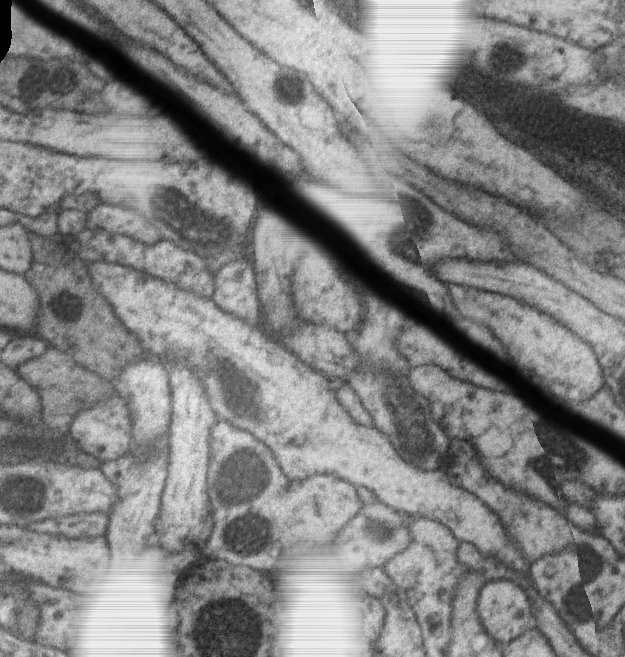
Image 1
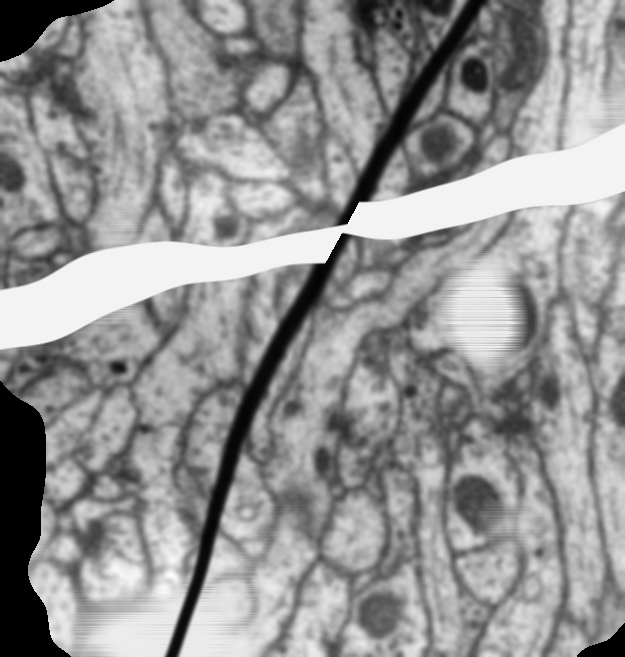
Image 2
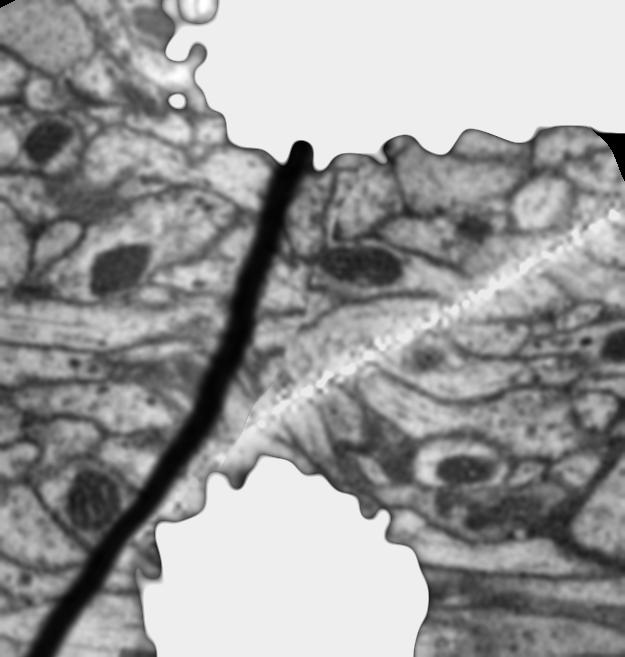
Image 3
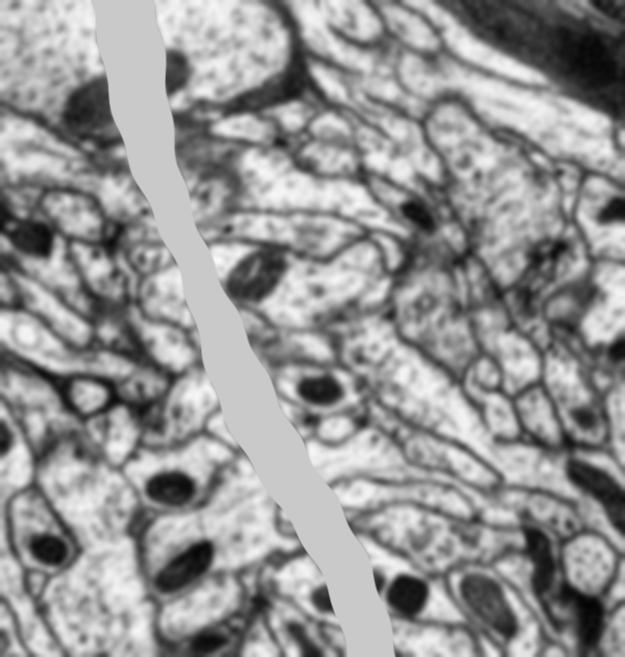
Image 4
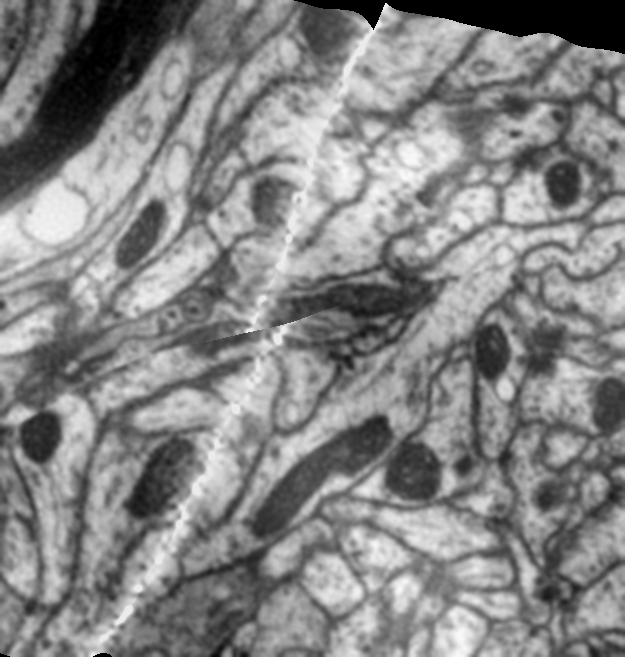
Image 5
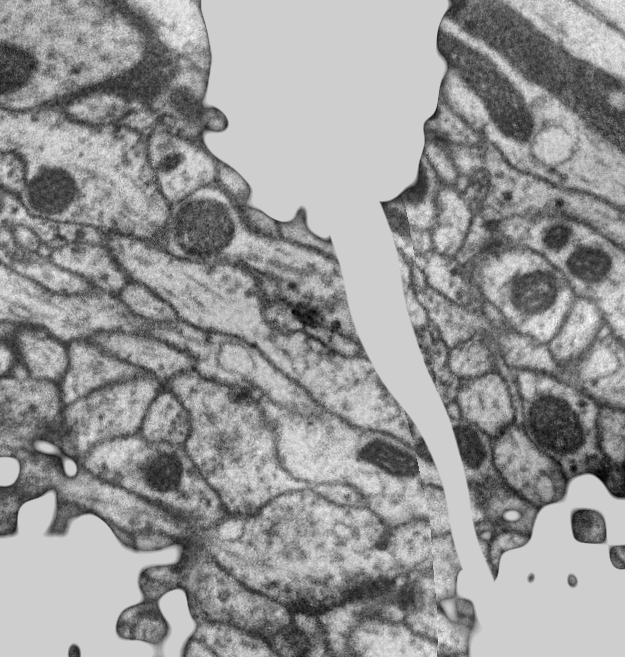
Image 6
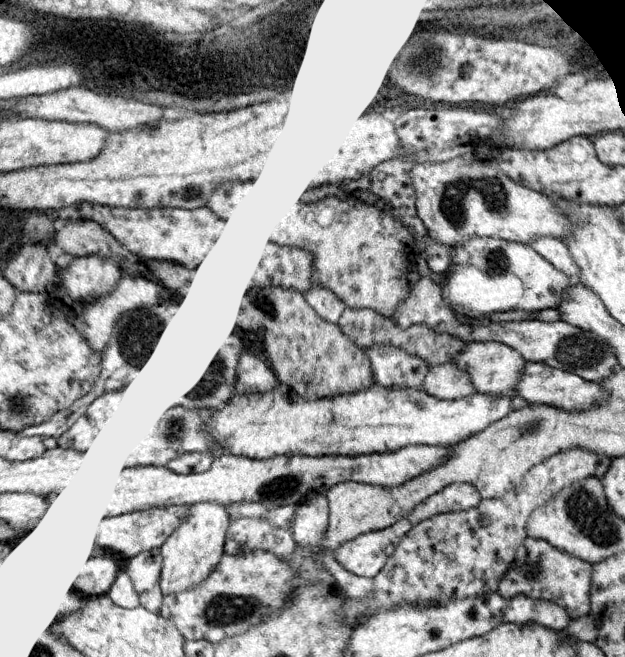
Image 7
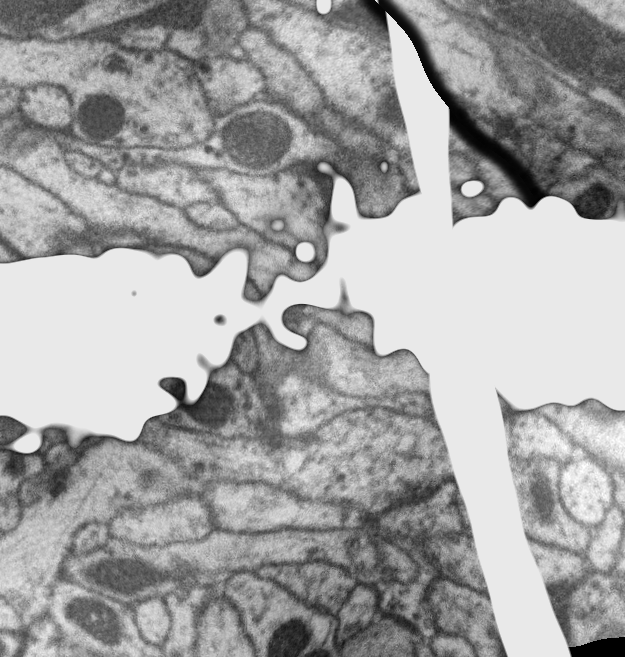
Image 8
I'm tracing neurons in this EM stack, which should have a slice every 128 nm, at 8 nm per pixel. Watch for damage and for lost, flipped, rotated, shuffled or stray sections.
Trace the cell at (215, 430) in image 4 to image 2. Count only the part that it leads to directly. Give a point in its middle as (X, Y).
(262, 200)

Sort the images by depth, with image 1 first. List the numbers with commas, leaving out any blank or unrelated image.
1, 5, 3, 2, 6, 8, 7, 4

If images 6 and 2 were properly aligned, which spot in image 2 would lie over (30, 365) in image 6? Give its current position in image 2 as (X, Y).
(251, 62)

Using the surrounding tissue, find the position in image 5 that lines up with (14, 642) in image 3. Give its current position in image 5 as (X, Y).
(241, 29)

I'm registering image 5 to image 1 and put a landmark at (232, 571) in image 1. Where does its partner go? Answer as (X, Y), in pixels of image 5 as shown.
(497, 487)

